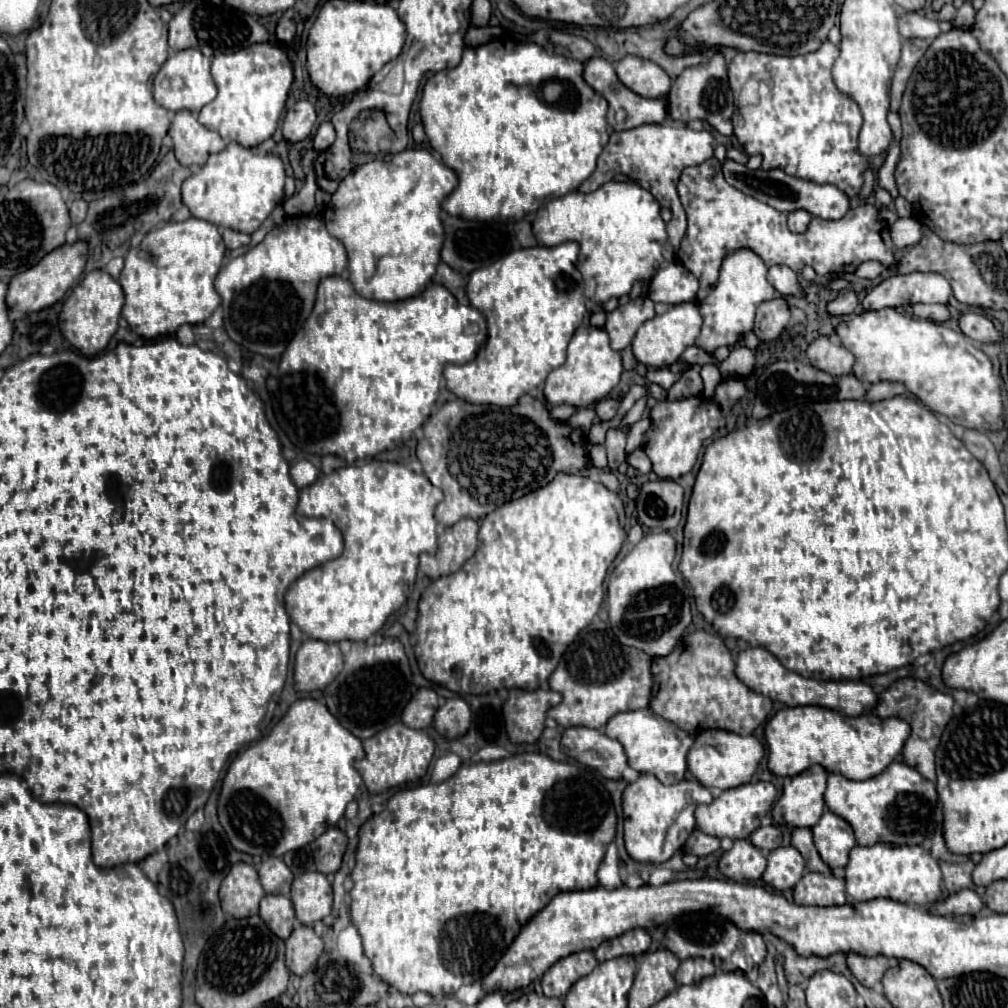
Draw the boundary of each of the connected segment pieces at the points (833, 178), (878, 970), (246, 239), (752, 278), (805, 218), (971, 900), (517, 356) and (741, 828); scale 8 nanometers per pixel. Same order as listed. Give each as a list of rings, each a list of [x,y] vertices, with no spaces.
[[[825,40],[819,50],[799,56],[777,56],[761,52],[739,52],[733,62],[745,62],[747,76],[755,76],[759,62],[761,102],[743,112],[743,128],[735,132],[747,156],[761,154],[763,168],[779,168],[789,176],[817,184],[835,184],[849,198],[863,186],[863,170],[869,168],[865,156],[857,152],[857,136],[863,124],[859,106],[835,88],[831,68],[839,56],[839,46]]]
[[[847,954],[847,966],[853,972],[853,976],[867,988],[873,988],[877,982],[881,982],[883,974],[897,966],[899,960],[895,958],[885,958],[885,956],[861,956],[861,954]]]
[[[229,228],[223,230],[223,238],[225,238],[225,246],[229,250],[235,250],[235,248],[251,244],[251,236],[249,234],[243,234],[243,232],[237,232],[237,230],[229,230]]]
[[[739,248],[727,254],[721,264],[717,286],[699,302],[703,328],[695,344],[709,352],[715,352],[719,346],[733,348],[743,334],[753,330],[753,318],[757,306],[773,298],[775,298],[775,288],[767,282],[767,266],[757,254],[753,254],[753,250]]]
[[[797,210],[793,214],[789,214],[789,230],[793,234],[803,234],[807,232],[807,226],[811,222],[811,216],[805,210]]]
[[[961,890],[961,894],[951,894],[945,902],[937,906],[937,910],[929,910],[935,914],[955,916],[955,914],[971,914],[977,916],[983,910],[981,898],[973,890]]]
[[[563,242],[555,248],[525,248],[515,250],[505,256],[501,262],[479,268],[471,272],[467,284],[469,302],[483,312],[489,326],[489,336],[477,358],[469,364],[457,366],[449,364],[443,370],[447,388],[471,404],[495,404],[495,406],[513,406],[523,394],[541,384],[549,372],[563,366],[567,360],[567,344],[583,322],[585,300],[583,300],[583,278],[577,270],[577,252],[575,242]]]
[[[749,782],[731,790],[723,790],[711,804],[699,804],[695,810],[697,828],[705,834],[713,834],[717,838],[749,838],[759,826],[763,816],[771,812],[771,806],[777,798],[777,790],[771,782]]]

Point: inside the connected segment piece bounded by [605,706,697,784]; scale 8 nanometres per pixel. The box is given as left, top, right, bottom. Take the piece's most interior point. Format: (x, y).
(654, 745)

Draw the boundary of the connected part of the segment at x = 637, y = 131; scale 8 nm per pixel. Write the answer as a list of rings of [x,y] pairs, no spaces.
[[[643,124],[631,130],[623,130],[623,132],[613,132],[609,138],[609,144],[603,148],[603,154],[599,156],[597,162],[597,170],[591,174],[589,180],[583,182],[581,190],[589,192],[589,190],[597,190],[597,186],[601,186],[601,182],[609,180],[609,154],[613,154],[613,166],[611,172],[615,172],[615,162],[617,162],[617,170],[625,176],[629,176],[635,184],[639,184],[641,188],[649,190],[655,200],[659,202],[661,208],[669,208],[671,210],[671,220],[667,222],[667,242],[663,248],[663,256],[665,262],[673,262],[675,254],[679,250],[679,242],[685,234],[685,212],[679,212],[679,200],[675,196],[675,188],[681,176],[681,170],[685,170],[687,166],[697,166],[703,164],[705,160],[709,160],[713,156],[713,134],[707,130],[695,132],[689,126],[663,126],[663,124]]]

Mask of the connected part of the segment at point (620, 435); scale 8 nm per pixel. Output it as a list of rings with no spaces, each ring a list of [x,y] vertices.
[[[609,430],[607,432],[607,440],[605,440],[605,448],[607,448],[607,458],[609,458],[609,470],[617,474],[619,464],[625,462],[625,440],[627,434],[623,430]]]

